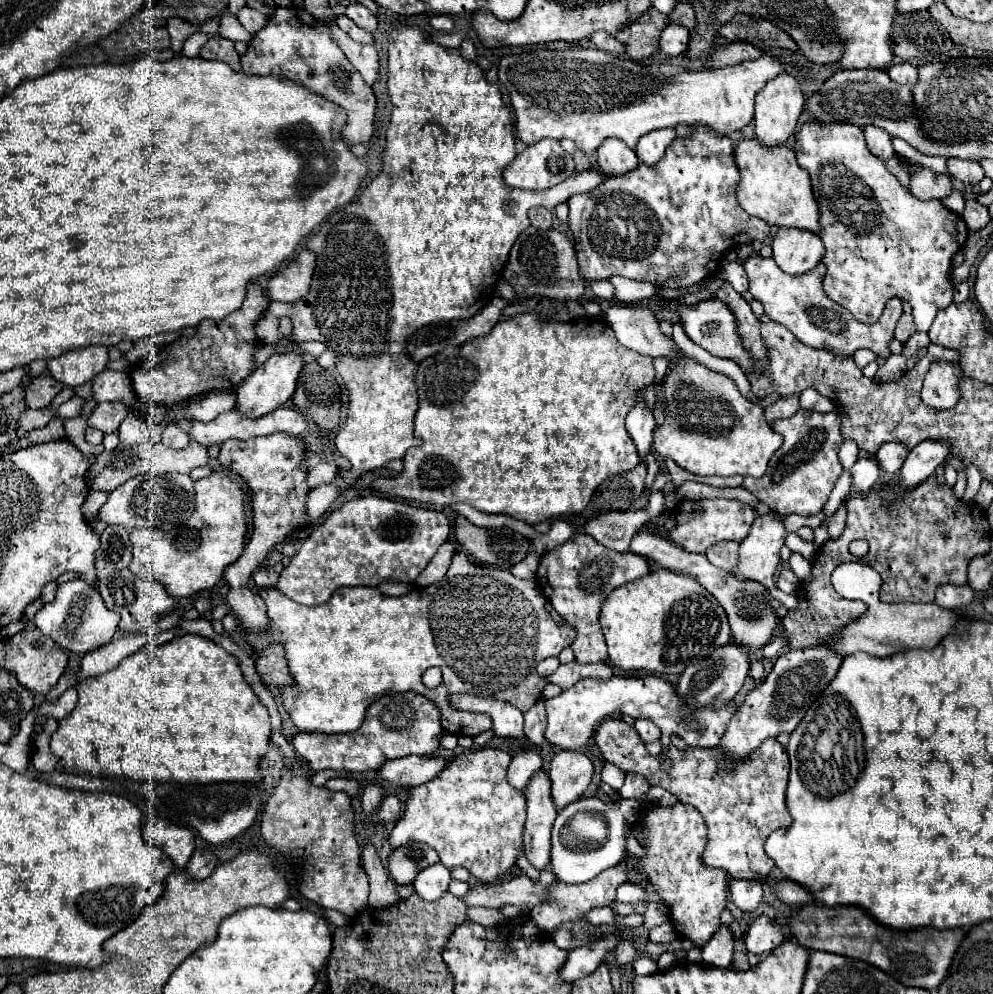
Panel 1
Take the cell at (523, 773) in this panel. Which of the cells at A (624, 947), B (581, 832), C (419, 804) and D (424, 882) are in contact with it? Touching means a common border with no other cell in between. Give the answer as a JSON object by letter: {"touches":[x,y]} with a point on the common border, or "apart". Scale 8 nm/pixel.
{"A":"apart","B":"apart","C":{"touches":[507,778]},"D":"apart"}

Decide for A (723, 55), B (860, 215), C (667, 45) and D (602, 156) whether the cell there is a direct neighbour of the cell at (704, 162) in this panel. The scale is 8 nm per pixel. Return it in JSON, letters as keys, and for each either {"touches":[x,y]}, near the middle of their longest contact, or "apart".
{"A":"apart","B":"apart","C":"apart","D":{"touches":[624,173]}}

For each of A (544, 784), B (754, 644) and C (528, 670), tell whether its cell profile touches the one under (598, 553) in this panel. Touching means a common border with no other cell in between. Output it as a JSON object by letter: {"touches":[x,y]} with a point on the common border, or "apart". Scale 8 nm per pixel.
{"A":"apart","B":{"touches":[639,554]},"C":{"touches":[591,662]}}

